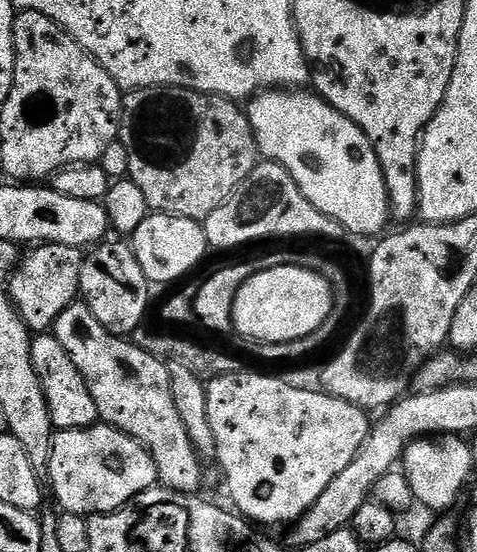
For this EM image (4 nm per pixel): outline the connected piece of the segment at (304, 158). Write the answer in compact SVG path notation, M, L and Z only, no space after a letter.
M278 87L262 91L248 102L249 122L260 156L278 161L293 176L299 191L303 191L306 199L319 207L323 215L338 221L353 237L376 238L384 234L385 224L390 224L391 214L387 183L383 183L383 171L379 167L375 147L371 147L367 135L363 135L363 131L359 131L359 127L355 127L355 123L351 123L347 115L335 111L335 107L331 107L312 92L305 92L309 91L286 91Z

